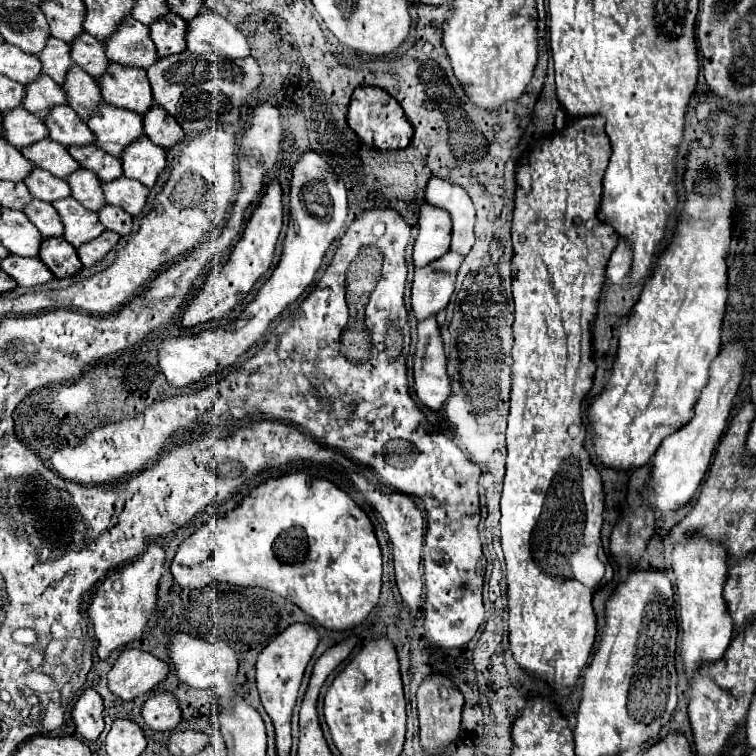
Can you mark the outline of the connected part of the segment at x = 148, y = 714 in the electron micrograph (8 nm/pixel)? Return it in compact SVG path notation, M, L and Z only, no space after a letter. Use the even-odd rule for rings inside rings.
M155 692L143 704L143 720L159 732L169 732L181 722L181 708L171 692Z

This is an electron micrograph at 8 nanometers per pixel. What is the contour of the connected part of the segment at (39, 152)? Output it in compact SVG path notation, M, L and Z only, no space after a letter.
M45 138L45 140L39 140L37 144L31 144L29 148L23 148L21 150L23 156L27 160L31 160L35 166L51 172L53 176L57 178L67 178L69 174L73 174L75 170L79 170L81 166L69 156L67 148Z

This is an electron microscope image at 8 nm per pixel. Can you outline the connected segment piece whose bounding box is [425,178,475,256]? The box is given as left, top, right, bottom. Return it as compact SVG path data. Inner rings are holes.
M431 178L427 182L425 200L429 204L449 210L449 214L453 218L451 250L467 256L475 242L475 236L473 236L475 206L473 206L469 194L457 184L449 184L447 180L441 180L441 178Z

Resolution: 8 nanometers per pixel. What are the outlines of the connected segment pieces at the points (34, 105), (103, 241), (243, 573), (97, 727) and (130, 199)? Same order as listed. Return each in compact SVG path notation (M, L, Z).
M41 74L37 80L33 80L33 84L25 86L25 100L21 106L31 114L45 118L53 104L67 104L67 100L63 88L49 76Z
M105 230L101 236L97 236L97 240L89 240L81 244L81 248L77 248L79 260L83 262L83 266L93 266L117 244L117 240L119 240L119 234Z
M295 472L295 474L281 474L277 478L267 478L265 482L255 486L239 502L237 508L227 512L225 518L217 518L217 520L207 522L197 532L193 532L187 540L183 540L181 546L177 548L175 558L173 558L171 574L173 574L175 582L181 584L183 588L205 588L213 580L227 582L227 584L233 584L233 586L261 586L261 588L269 588L275 594L279 594L279 596L283 596L287 600L293 600L305 614L309 614L321 626L325 626L329 630L349 630L353 626L359 626L379 602L379 592L381 592L381 548L379 548L379 542L377 542L377 536L375 536L375 530L373 530L373 524L371 524L369 516L349 498L349 494L345 494L341 488L337 488L327 478L307 478L305 474Z
M87 688L73 706L71 716L83 738L97 740L103 732L103 698L93 688Z
M119 176L117 180L109 180L109 182L101 182L105 200L109 204L121 206L125 212L129 212L131 216L139 214L141 208L145 206L149 188L145 188L141 182L137 180L129 180L125 176Z

